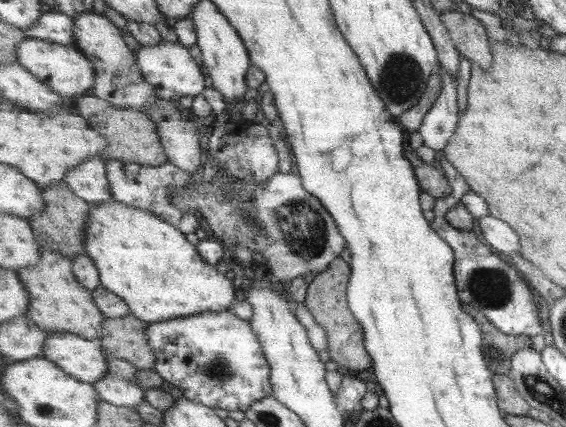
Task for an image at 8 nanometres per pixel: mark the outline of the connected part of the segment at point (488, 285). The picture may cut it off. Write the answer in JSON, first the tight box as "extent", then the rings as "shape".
{"extent":[432,158,545,335],"shape":[[[445,158],[439,159],[437,166],[449,179],[452,191],[449,196],[437,199],[433,207],[434,218],[432,227],[450,244],[455,251],[455,278],[457,279],[458,293],[461,301],[481,311],[500,331],[506,335],[543,335],[545,328],[542,327],[541,314],[538,303],[534,299],[531,286],[516,271],[512,265],[508,265],[500,254],[492,251],[492,246],[480,241],[480,237],[472,230],[460,230],[452,227],[447,219],[447,213],[456,204],[462,201],[466,192],[472,191],[467,184],[466,178]]]}

